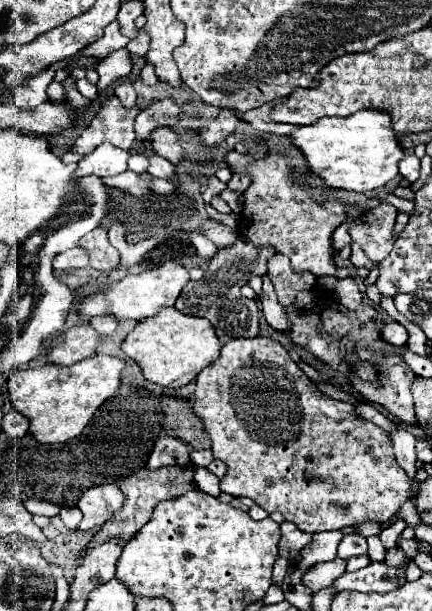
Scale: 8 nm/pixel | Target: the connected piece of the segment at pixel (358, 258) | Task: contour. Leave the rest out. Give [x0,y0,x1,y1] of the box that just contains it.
[349,244,373,268]

